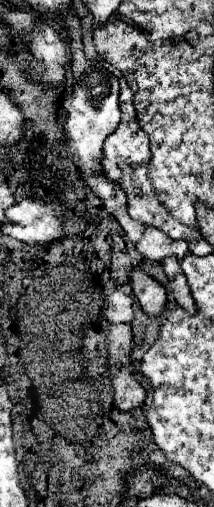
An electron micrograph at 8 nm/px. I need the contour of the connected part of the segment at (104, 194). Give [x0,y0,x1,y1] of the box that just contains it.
[62,16,144,242]

